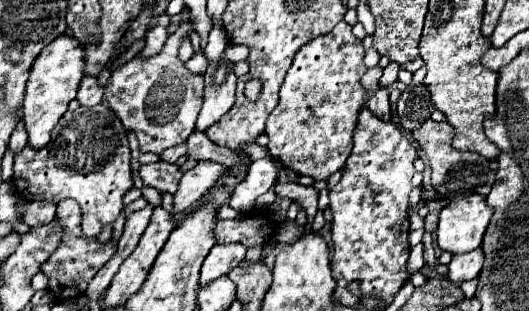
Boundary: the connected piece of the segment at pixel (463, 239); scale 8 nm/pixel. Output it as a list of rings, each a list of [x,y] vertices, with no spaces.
[[[467,195],[461,201],[445,205],[439,213],[437,243],[453,255],[473,251],[481,245],[493,209],[481,195]]]

